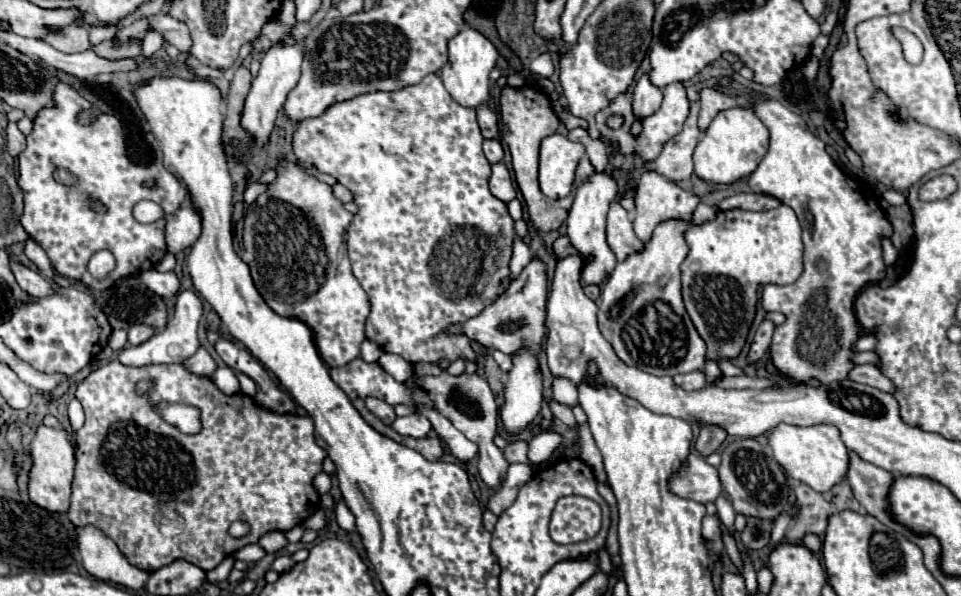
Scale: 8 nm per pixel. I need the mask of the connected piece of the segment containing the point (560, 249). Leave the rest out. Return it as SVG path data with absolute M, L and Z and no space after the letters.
M562 236L562 238L558 238L558 240L554 242L554 254L556 254L556 258L562 258L562 256L568 256L568 254L578 254L578 252L576 252L576 248L570 244L570 240L568 240L566 236Z

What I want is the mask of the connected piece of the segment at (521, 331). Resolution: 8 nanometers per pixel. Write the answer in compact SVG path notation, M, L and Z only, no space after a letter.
M532 258L520 276L510 282L508 290L488 308L482 310L476 318L470 318L454 328L452 332L462 332L470 340L478 340L488 350L500 350L508 356L520 348L520 344L528 344L536 356L540 356L542 346L546 342L546 298L548 298L548 276L546 276L546 264L540 258Z

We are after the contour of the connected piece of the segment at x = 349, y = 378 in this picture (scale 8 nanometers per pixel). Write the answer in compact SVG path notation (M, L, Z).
M356 358L346 366L330 368L330 376L348 394L350 400L374 396L388 402L390 406L404 404L412 408L412 400L408 400L408 386L398 384L376 362L368 364Z

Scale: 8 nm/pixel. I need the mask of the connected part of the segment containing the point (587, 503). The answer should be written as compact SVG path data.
M564 496L550 516L550 536L558 544L592 538L600 530L600 506L584 496Z

